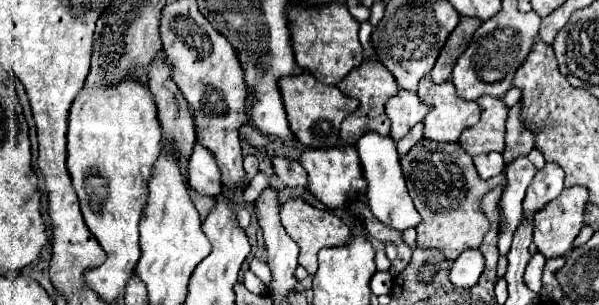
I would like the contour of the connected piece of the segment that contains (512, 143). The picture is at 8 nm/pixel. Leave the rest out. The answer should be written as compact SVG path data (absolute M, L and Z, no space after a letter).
M520 104L512 106L506 124L506 148L502 152L504 164L510 164L516 156L526 156L534 146L534 134L520 122Z

